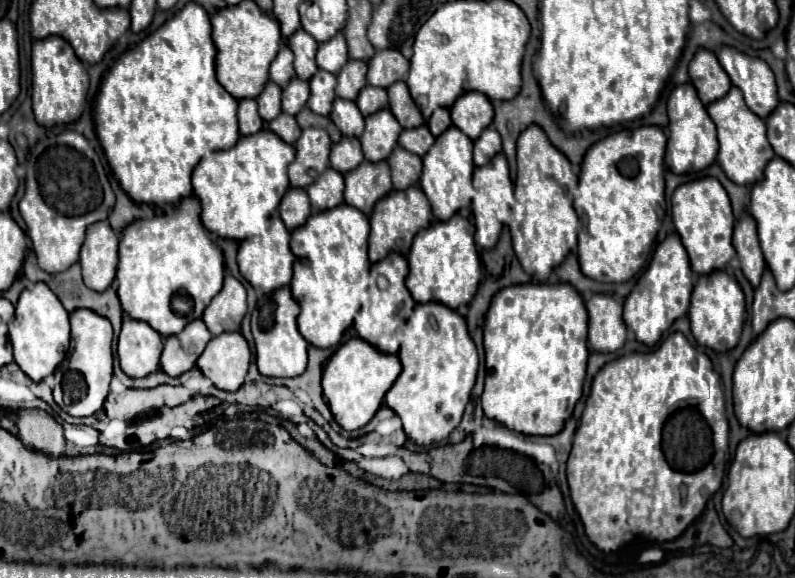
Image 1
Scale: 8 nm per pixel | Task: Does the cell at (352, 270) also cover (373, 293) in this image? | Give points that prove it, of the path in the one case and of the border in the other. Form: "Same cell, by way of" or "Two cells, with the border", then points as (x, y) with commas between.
Two cells, with the border (342, 338), (344, 330), (354, 322), (354, 316), (360, 310), (360, 292), (366, 288), (366, 280), (368, 280), (368, 272), (370, 272), (370, 262)

